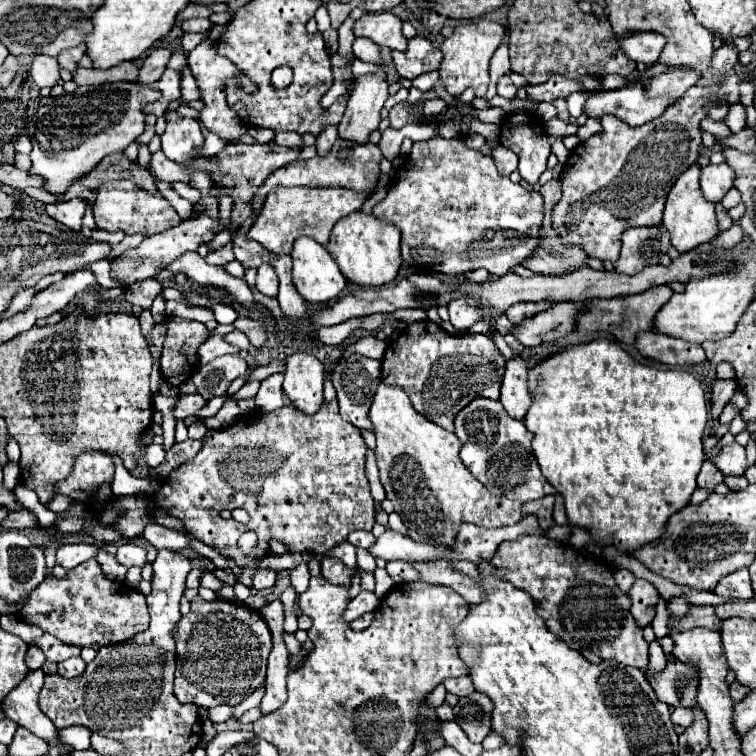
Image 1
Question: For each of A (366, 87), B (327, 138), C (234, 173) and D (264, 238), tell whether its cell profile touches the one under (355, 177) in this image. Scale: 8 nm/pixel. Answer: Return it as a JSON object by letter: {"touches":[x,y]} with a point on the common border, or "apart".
{"A":{"touches":[352,140]},"B":{"touches":[329,148]},"C":{"touches":[264,181]},"D":{"touches":[311,186]}}

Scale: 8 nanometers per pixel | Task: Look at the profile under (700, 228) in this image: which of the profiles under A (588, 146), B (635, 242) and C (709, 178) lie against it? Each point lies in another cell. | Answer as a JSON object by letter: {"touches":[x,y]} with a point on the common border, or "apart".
{"A":{"touches":[671,186]},"B":{"touches":[668,232]},"C":{"touches":[700,190]}}

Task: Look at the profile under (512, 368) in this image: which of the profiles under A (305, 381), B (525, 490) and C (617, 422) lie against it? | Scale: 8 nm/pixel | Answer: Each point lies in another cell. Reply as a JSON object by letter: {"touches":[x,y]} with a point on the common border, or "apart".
{"A":"apart","B":{"touches":[507,412]},"C":{"touches":[528,394]}}

